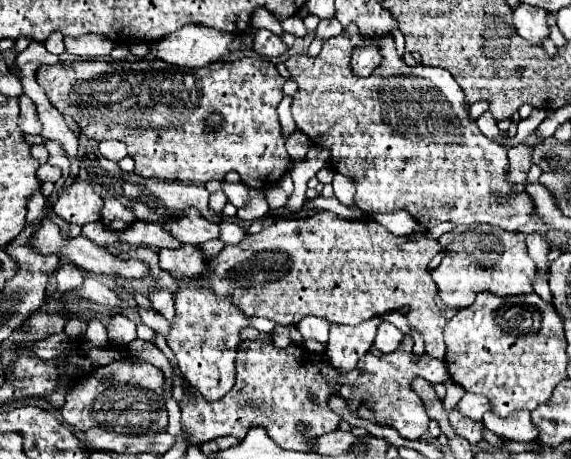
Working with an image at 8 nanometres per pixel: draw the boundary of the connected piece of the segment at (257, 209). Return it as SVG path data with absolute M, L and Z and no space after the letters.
M251 191L249 195L251 195L249 205L237 211L236 221L241 221L241 223L255 221L255 219L259 219L259 217L263 217L270 212L266 199L263 199L263 191Z

